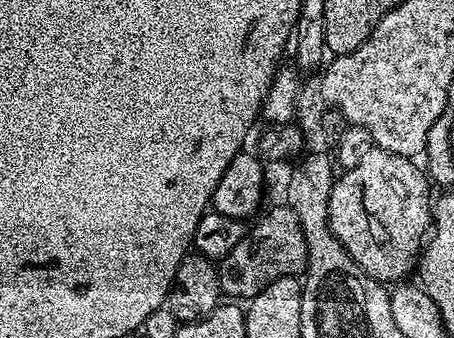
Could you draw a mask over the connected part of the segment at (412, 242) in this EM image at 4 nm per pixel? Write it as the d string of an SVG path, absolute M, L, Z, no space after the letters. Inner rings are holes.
M373 145L370 153L358 161L356 167L347 168L337 178L330 193L328 220L334 237L350 253L350 257L372 279L378 279L388 285L393 281L404 281L413 274L418 263L418 256L426 242L432 225L433 196L428 196L430 179L425 168L409 156L390 153L386 149Z

